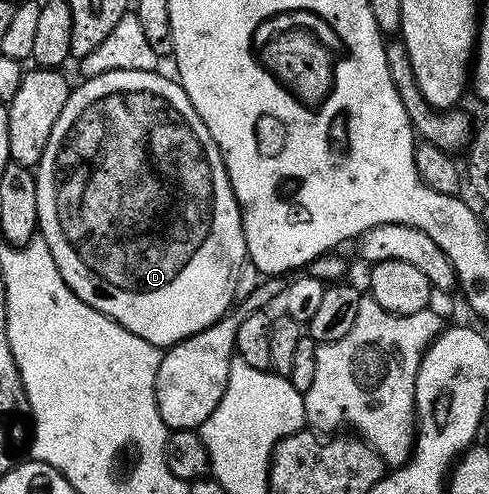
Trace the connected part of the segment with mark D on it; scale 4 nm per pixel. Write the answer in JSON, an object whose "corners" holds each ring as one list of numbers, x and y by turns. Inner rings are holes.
{"corners":[[108,71,85,78,81,82,83,85,75,84,70,90,68,103,64,103,64,111,60,111,60,119,56,119,56,127,52,127,52,135,48,135,48,147,44,147,44,155,40,155,34,175,38,227,56,259,56,267,64,283,68,283,73,293,88,303,88,307,120,323,132,331,132,335,140,335,140,339,159,347,174,346,221,320,232,305,230,296,234,293,234,272,241,267,242,261,244,265,247,260,242,213,222,162,222,152,216,147,204,119,196,115,196,107,192,107,181,84,170,77,165,77,162,71]]}

